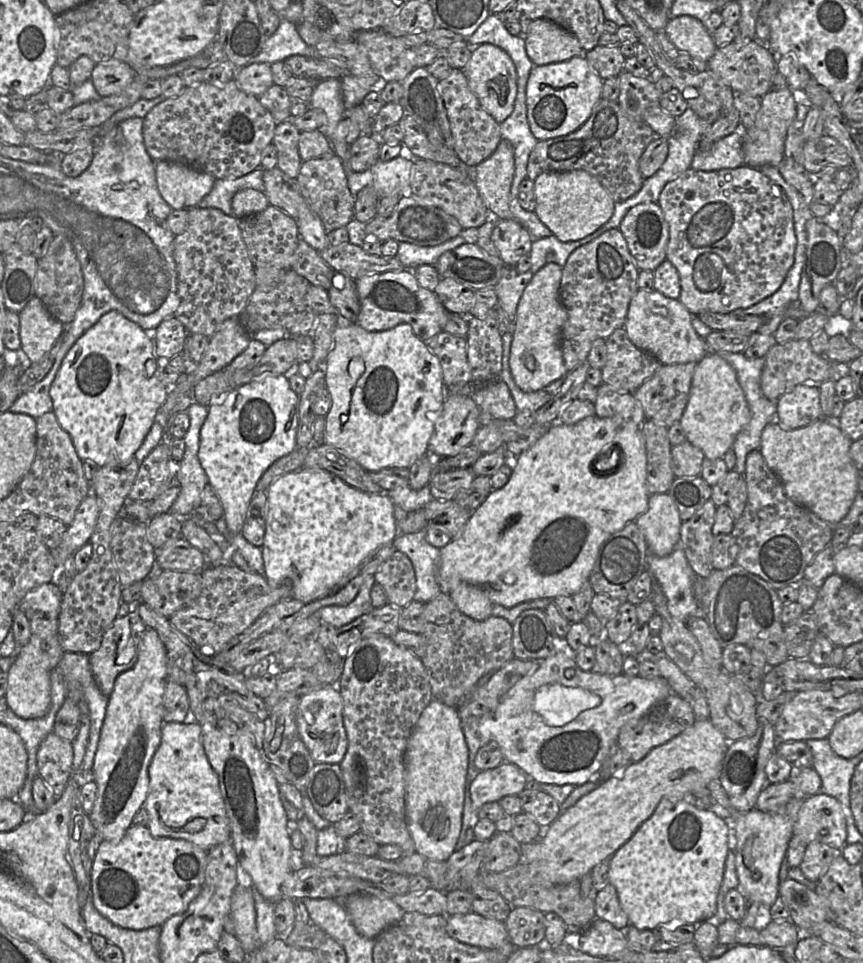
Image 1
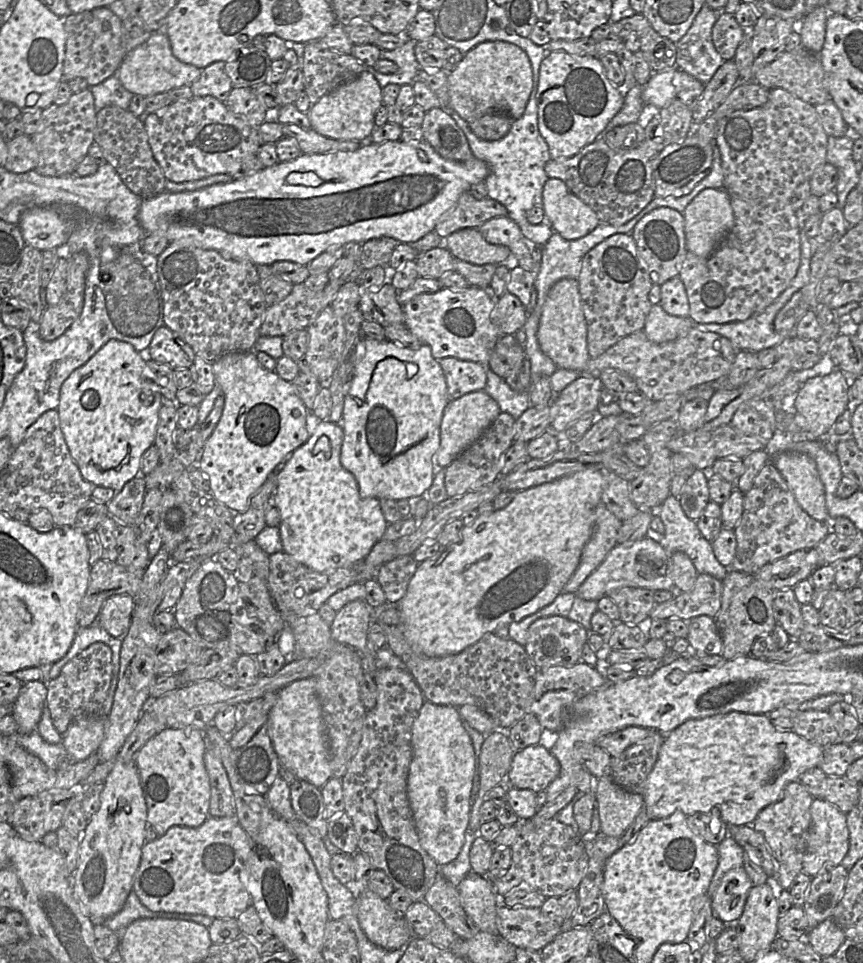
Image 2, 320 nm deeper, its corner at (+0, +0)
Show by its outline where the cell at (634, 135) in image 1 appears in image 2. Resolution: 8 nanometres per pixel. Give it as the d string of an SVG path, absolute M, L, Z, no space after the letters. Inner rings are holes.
M599 137L572 157L551 158L544 169L549 178L562 180L574 195L586 203L596 213L601 224L623 225L638 215L655 197L653 181L655 159L666 146L666 140L662 144L655 144L645 139L632 150L615 151Z

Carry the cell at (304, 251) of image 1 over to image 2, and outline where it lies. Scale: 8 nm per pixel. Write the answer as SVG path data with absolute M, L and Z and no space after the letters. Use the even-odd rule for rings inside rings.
M385 282L377 291L362 294L358 309L364 319L375 321L383 327L404 324L404 314L397 301L397 292L390 282Z

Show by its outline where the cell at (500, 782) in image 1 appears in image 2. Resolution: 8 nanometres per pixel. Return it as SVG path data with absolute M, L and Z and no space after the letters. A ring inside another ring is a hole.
M537 743L516 751L505 783L509 787L538 793L545 791L559 773L560 763L557 758Z

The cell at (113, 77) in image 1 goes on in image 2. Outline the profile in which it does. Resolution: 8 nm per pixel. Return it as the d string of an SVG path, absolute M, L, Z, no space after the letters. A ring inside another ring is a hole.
M153 33L145 43L126 54L115 76L132 94L149 97L181 86L191 86L199 77L201 70L175 58L165 33Z

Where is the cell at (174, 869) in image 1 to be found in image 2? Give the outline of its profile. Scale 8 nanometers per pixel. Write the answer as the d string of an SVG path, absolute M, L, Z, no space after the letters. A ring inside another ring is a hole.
M236 815L223 818L209 816L202 825L194 828L172 826L163 836L144 844L132 891L142 904L153 912L236 919L252 905L248 891L248 872L244 872L248 867L250 852L251 839L241 827Z

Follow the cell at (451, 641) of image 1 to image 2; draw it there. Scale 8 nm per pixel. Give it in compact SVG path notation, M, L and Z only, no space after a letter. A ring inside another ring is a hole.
M390 607L377 621L387 635L387 647L406 665L426 701L436 705L473 705L489 715L501 730L508 730L530 713L538 668L524 647L511 638L486 633L479 641L454 655L431 657L414 648L403 632L401 613Z

